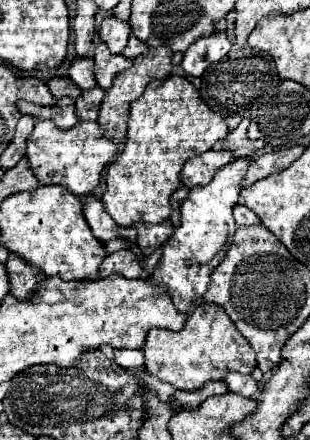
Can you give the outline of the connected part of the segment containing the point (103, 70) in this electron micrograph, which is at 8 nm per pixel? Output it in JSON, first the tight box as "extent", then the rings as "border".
{"extent":[93,43,133,89],"border":[[[99,43],[95,47],[95,55],[93,55],[93,61],[95,61],[95,79],[97,79],[97,85],[103,87],[103,89],[109,89],[111,83],[113,83],[113,77],[119,73],[119,71],[125,71],[129,69],[133,63],[129,59],[125,59],[123,55],[113,55],[105,43]]]}

